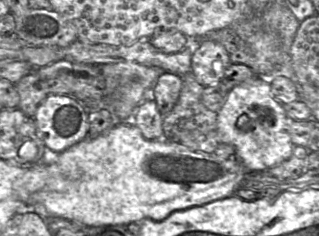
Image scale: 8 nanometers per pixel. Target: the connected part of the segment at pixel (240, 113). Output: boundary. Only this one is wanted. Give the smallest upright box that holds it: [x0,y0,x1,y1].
[217,77,295,172]

